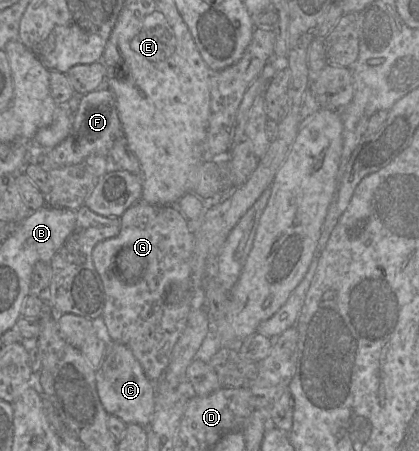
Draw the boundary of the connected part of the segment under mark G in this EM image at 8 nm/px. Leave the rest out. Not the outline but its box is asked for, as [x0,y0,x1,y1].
[92,198,200,382]

